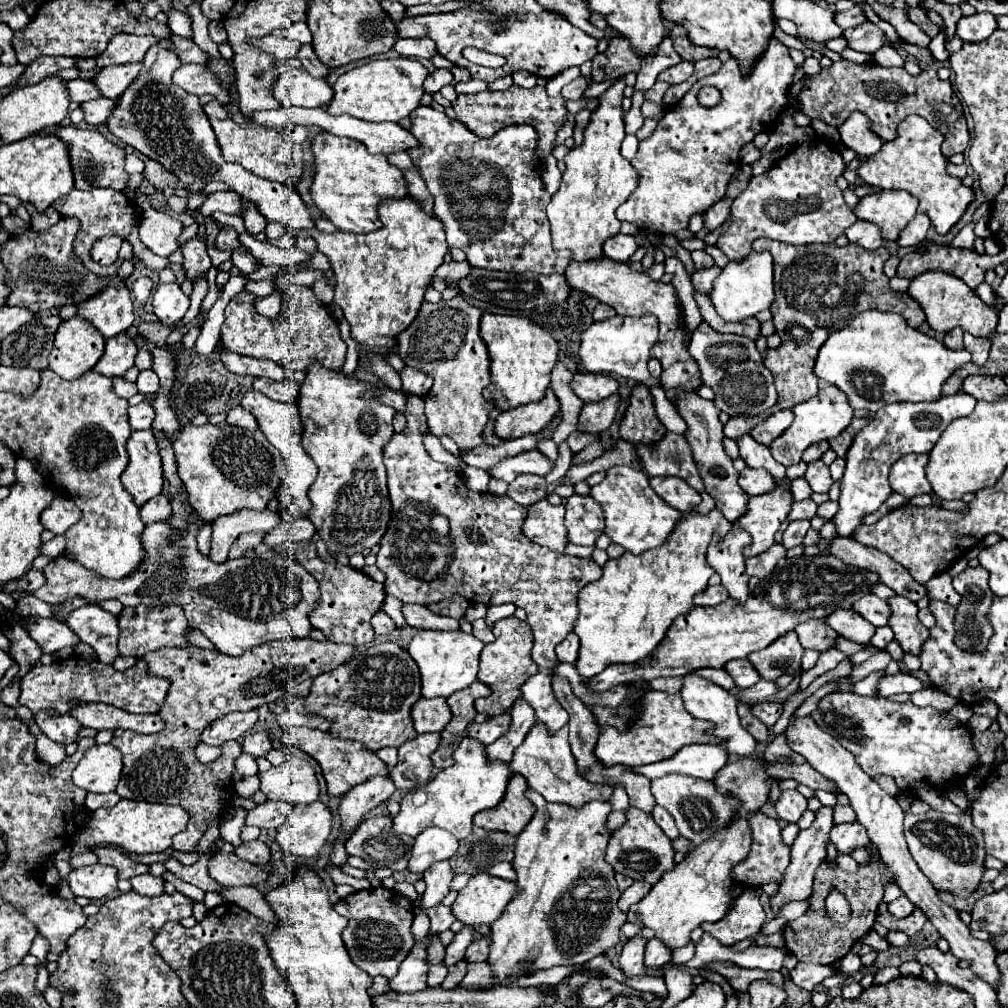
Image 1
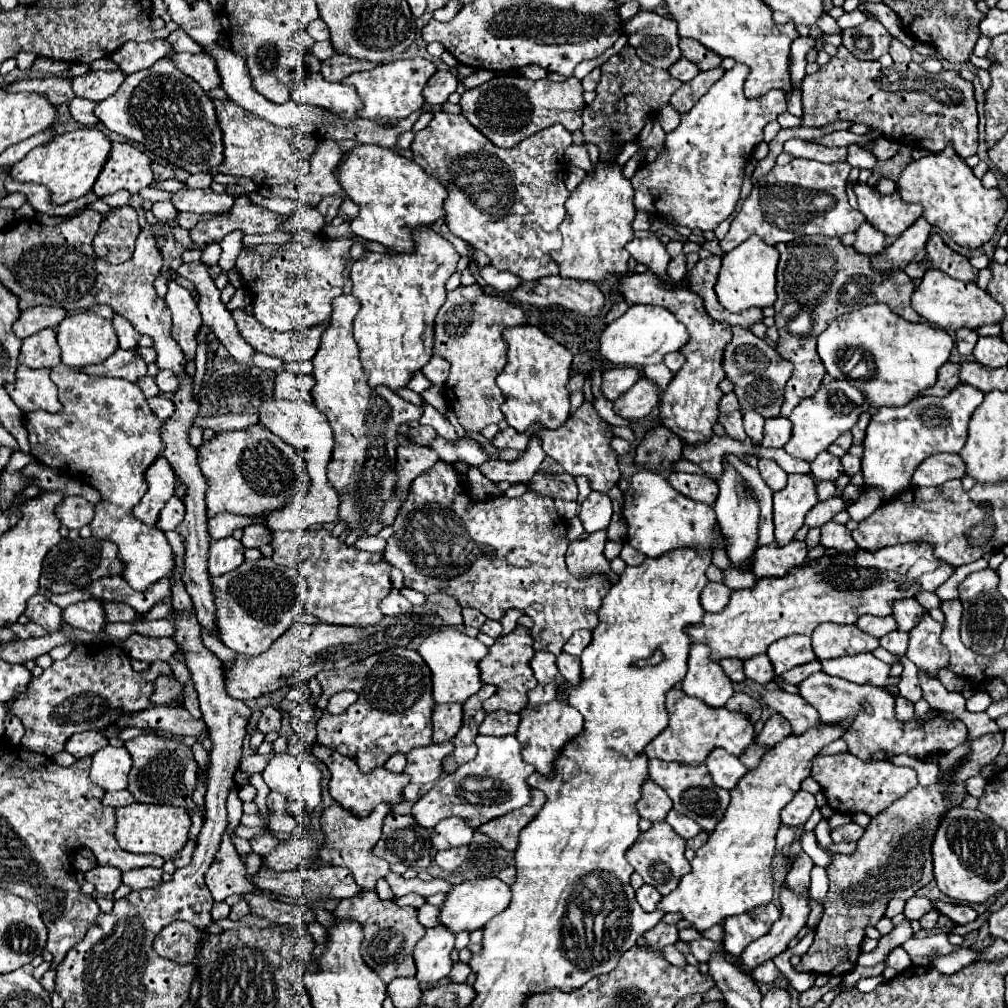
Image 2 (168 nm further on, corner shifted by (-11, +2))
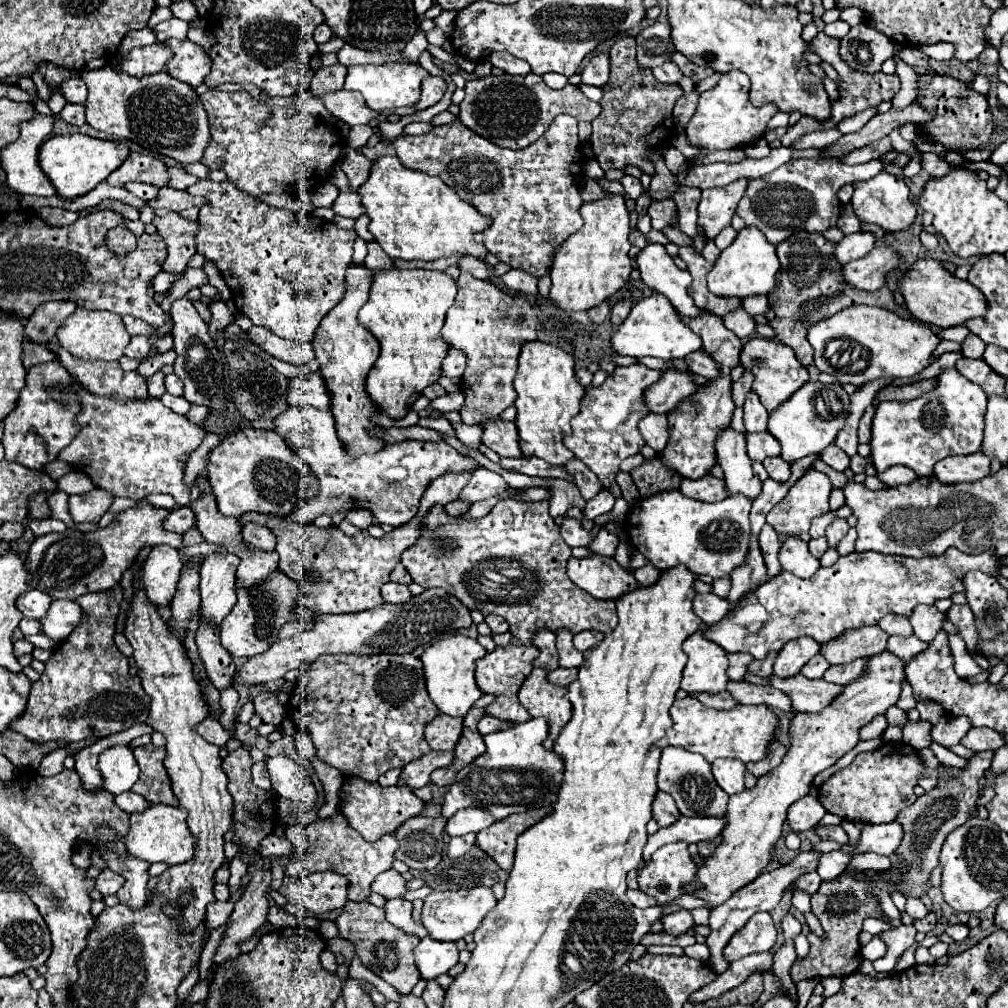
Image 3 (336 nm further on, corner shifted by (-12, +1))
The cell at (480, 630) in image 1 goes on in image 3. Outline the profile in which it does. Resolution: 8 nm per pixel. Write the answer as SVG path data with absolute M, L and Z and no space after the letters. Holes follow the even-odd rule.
M488 614L484 620L488 622L488 626L490 626L490 630L492 630L494 634L502 634L502 632L508 632L508 622L506 622L502 616L496 616L496 614Z

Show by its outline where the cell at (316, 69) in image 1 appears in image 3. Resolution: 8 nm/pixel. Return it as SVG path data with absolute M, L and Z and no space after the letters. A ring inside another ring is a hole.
M334 64L334 66L322 66L310 84L310 90L314 96L324 96L328 92L336 92L342 90L344 86L344 78L346 78L346 66L342 64Z

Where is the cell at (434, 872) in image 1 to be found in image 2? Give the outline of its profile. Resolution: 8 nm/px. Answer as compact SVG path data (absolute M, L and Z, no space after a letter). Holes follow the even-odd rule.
M459 847L453 851L439 851L435 855L435 863L443 869L443 871L457 871L461 867L461 863L467 857L467 847Z

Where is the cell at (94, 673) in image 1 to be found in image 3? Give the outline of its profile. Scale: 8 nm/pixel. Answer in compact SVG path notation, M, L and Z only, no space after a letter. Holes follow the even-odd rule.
M118 584L116 588L106 590L106 592L80 596L76 602L80 604L80 608L82 608L82 612L86 616L76 626L76 630L64 642L60 642L60 646L56 648L52 658L46 662L46 670L42 672L42 678L32 684L26 712L22 714L22 718L18 718L12 724L12 728L16 732L24 734L26 738L30 738L34 742L50 742L50 740L66 740L66 742L76 742L78 740L80 742L80 740L90 738L90 736L106 738L110 734L128 730L134 724L146 722L146 718L148 718L150 698L146 696L138 676L130 676L130 672L128 672L128 658L114 644L116 620L118 620L120 602L122 602L122 586ZM96 670L98 670L98 674L108 674L114 680L112 686L100 690L100 694L92 686Z

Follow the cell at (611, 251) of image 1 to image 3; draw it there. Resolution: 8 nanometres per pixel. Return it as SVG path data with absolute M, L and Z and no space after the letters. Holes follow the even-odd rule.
M648 244L644 250L640 250L636 260L644 284L654 292L664 294L680 316L694 318L704 312L686 292L690 286L690 272L680 270L672 256L666 254L662 244Z

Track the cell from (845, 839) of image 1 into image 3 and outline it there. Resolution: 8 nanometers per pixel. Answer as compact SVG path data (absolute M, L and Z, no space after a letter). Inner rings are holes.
M818 826L816 834L822 840L836 840L840 844L848 842L848 834L842 830L842 826Z

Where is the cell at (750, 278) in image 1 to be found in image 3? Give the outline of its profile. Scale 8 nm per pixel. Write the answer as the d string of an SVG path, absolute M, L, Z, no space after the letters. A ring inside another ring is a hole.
M748 226L738 230L734 242L724 248L714 264L714 268L708 272L708 288L716 296L736 296L746 298L752 294L768 294L774 288L776 272L780 268L776 246L770 246L766 236L758 232L758 228Z

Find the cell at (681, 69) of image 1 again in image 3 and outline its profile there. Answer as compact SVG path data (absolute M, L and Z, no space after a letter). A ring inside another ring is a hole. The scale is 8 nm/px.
M664 62L662 66L652 68L652 74L662 84L676 84L682 78L682 72L678 70L678 66L674 62Z

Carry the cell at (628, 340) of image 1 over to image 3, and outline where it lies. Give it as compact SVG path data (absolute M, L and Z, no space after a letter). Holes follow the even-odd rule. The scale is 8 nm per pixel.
M652 294L644 300L640 300L632 308L626 322L622 322L616 328L616 332L612 334L612 348L614 348L614 352L618 352L622 356L634 356L634 358L654 356L654 358L662 358L662 360L676 360L676 358L684 358L692 352L702 350L702 340L680 320L680 316L676 314L674 306L670 304L670 300L666 296Z

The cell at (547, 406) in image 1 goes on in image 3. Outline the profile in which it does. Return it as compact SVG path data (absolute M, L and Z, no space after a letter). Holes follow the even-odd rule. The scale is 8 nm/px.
M492 418L486 422L480 422L480 428L484 430L482 434L482 444L488 446L490 450L494 450L496 454L500 454L502 458L518 458L518 446L516 446L516 424L514 422L506 422L502 418Z

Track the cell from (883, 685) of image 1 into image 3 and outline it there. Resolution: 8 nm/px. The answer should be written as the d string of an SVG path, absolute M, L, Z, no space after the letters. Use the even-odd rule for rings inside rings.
M854 660L850 664L832 666L826 670L824 678L826 678L826 682L834 682L834 684L848 684L850 680L856 680L858 676L862 676L864 664L866 664L866 660Z

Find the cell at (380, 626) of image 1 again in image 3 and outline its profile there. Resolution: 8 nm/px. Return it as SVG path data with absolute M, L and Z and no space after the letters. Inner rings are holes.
M386 582L382 586L382 598L384 602L390 602L390 604L402 604L406 600L410 600L410 590L406 584L396 584L396 582Z

